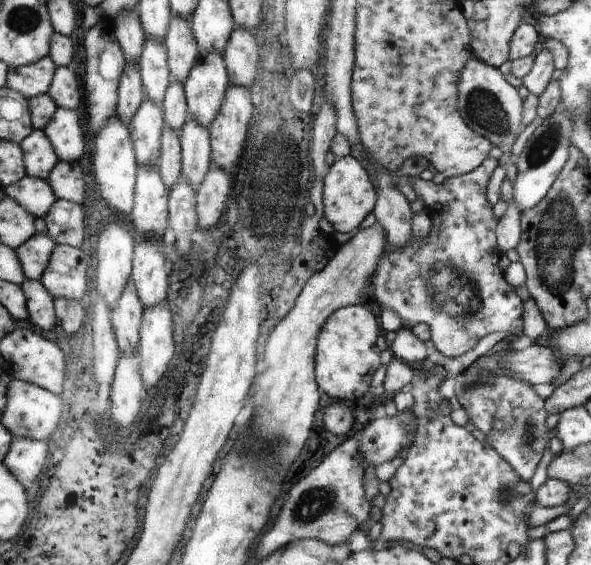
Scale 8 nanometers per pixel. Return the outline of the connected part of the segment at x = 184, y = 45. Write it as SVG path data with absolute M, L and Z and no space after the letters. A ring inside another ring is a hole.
M172 17L169 31L164 38L164 47L171 77L176 77L180 83L185 84L200 55L200 44L194 35L191 20Z

